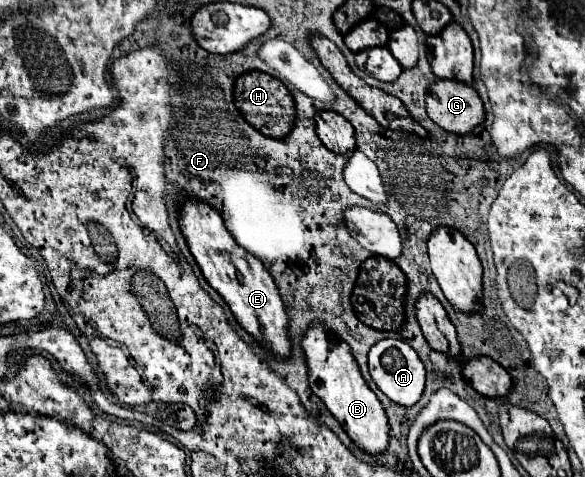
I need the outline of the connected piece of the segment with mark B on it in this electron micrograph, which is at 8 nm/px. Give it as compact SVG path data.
M313 325L305 333L301 347L307 357L309 367L309 385L313 393L327 405L333 417L343 425L349 439L365 453L377 457L389 447L389 419L383 411L377 395L367 387L365 379L359 373L357 361L351 355L351 349L341 339L333 337L323 325Z

